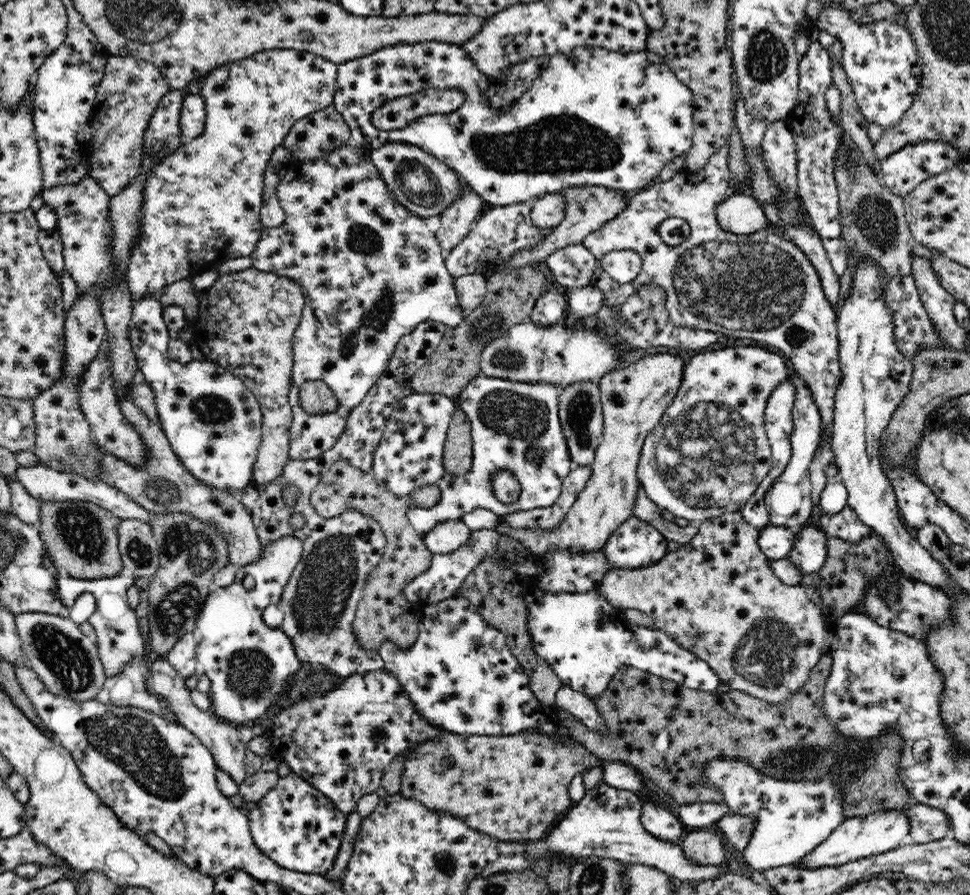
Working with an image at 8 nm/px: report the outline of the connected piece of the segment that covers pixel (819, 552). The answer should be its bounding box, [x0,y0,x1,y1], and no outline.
[787,525,827,575]

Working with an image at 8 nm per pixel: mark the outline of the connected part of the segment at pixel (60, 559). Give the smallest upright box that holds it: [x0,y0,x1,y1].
[38,500,123,580]

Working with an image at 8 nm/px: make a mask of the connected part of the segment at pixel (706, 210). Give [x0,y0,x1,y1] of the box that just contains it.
[581,144,840,504]

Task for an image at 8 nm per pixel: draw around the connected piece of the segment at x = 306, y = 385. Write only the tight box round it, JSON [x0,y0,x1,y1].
[299,380,337,416]

